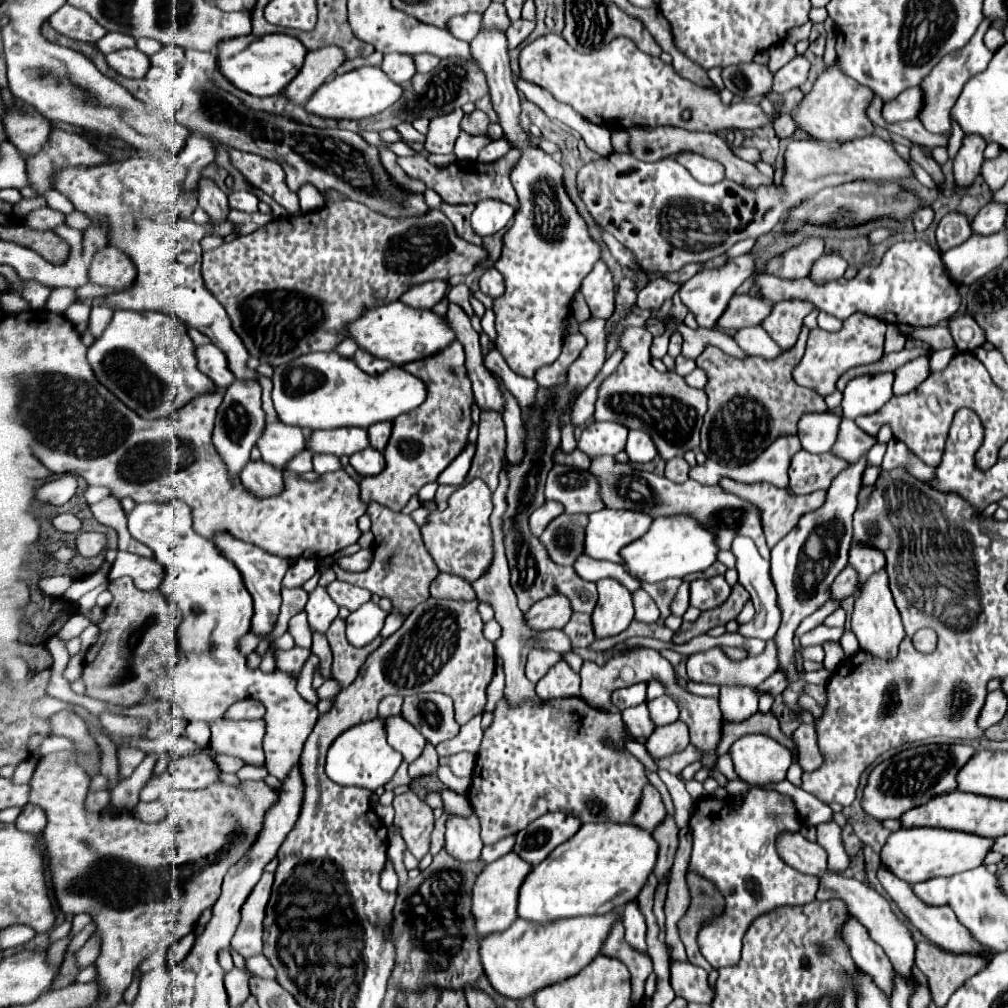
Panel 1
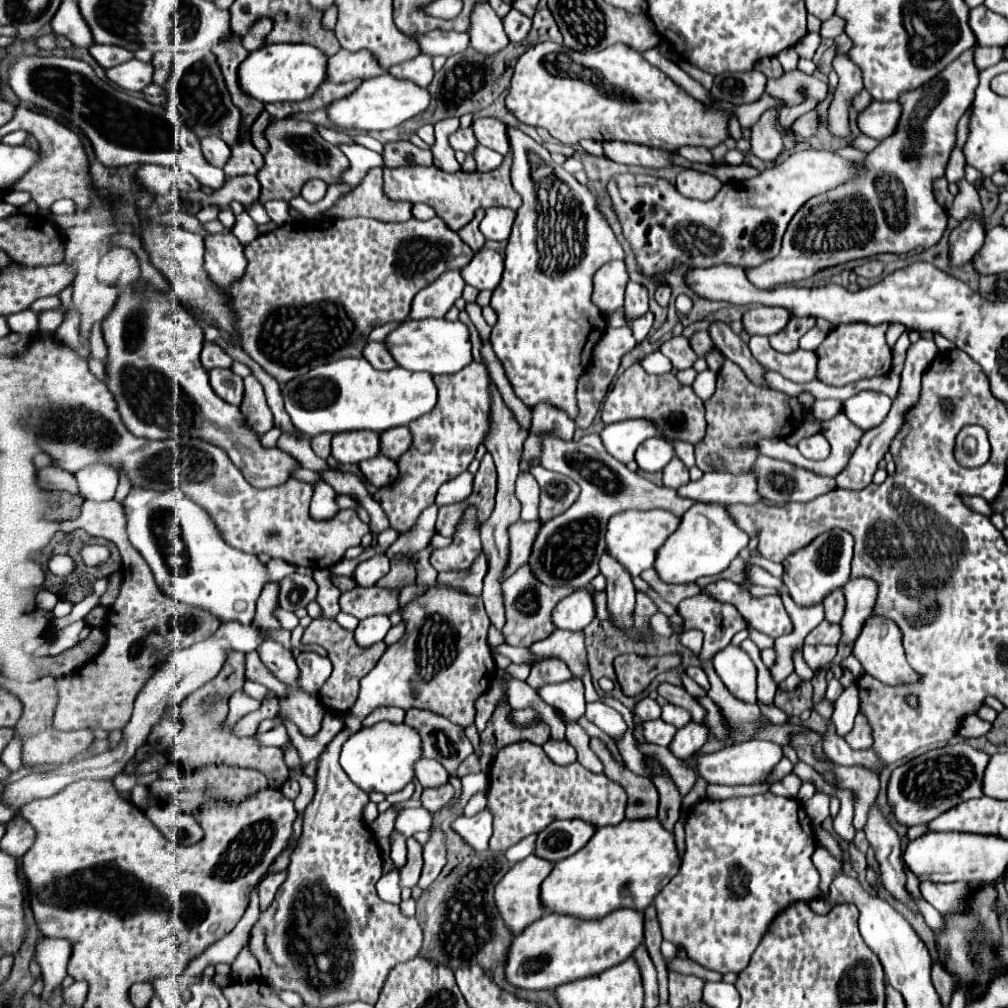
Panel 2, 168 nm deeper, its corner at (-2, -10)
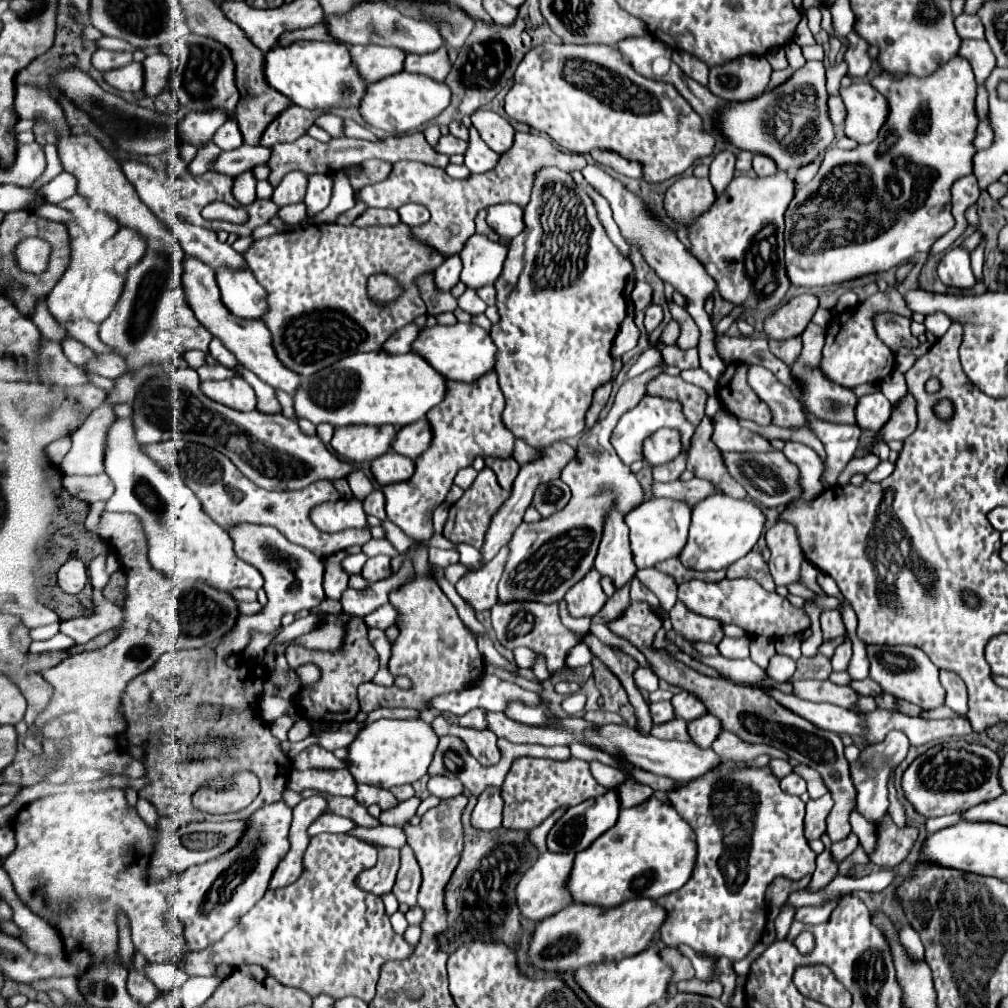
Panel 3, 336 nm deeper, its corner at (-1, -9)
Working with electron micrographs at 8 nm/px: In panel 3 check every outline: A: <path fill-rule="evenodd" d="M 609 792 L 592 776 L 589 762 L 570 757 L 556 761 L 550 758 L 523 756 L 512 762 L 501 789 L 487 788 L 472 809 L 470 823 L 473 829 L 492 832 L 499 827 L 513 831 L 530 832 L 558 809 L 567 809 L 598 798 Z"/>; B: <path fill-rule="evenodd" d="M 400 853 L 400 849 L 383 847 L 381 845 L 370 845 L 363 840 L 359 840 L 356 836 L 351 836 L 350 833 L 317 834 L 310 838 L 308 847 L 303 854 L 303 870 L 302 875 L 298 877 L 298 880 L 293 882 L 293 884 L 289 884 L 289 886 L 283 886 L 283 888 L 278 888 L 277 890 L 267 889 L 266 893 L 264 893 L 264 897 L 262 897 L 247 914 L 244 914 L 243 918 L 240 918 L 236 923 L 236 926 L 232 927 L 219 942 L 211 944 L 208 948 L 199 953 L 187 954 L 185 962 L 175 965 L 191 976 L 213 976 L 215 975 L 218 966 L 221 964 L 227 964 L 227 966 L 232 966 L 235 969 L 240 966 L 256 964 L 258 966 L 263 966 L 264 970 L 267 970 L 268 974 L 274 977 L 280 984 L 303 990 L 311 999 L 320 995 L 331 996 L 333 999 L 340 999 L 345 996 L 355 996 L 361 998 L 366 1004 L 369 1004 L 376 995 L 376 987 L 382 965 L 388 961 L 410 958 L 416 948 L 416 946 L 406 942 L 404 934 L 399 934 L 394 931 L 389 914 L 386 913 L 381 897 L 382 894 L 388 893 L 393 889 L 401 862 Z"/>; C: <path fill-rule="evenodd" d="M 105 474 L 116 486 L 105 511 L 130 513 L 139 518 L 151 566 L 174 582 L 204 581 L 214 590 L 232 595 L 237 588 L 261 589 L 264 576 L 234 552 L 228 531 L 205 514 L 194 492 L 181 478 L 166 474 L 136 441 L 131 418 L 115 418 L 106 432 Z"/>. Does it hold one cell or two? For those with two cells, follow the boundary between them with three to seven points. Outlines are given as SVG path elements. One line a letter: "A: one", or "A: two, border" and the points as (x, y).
A: two, border (501, 789), (500, 797), (503, 801), (501, 826)
B: two, border (375, 845), (376, 861), (357, 877), (356, 883), (363, 889), (380, 896)
C: one

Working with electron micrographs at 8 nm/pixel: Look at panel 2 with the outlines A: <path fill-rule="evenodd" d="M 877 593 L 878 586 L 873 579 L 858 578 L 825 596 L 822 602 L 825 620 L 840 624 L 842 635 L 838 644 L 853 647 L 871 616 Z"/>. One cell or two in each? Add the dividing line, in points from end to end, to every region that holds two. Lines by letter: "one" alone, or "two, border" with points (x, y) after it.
A: two, border (842, 588), (845, 606), (840, 624)

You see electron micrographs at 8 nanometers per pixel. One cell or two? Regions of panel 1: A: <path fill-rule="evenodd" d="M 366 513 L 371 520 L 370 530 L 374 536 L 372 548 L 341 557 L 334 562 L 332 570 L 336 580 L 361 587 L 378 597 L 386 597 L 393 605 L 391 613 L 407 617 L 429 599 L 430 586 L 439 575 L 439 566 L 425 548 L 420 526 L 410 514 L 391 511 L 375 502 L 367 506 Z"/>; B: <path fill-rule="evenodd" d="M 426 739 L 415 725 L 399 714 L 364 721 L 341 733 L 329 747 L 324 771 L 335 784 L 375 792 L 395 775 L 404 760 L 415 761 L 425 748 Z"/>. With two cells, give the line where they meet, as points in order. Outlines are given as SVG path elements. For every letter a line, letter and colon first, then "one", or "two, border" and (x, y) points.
A: two, border (372, 548), (370, 562), (362, 570), (342, 570), (337, 565), (337, 561)
B: two, border (383, 718), (385, 738), (403, 759)

